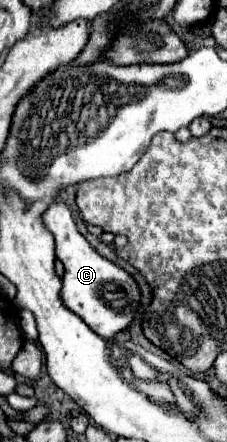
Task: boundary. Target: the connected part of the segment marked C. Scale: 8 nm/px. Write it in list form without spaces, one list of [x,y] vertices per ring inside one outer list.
[[[56,197],[48,209],[42,213],[44,227],[56,239],[56,257],[64,263],[64,277],[62,277],[62,301],[72,309],[78,317],[94,329],[96,335],[104,339],[116,337],[120,331],[128,329],[138,313],[140,307],[140,287],[130,273],[126,273],[116,263],[102,257],[78,231],[72,209],[66,201]]]

